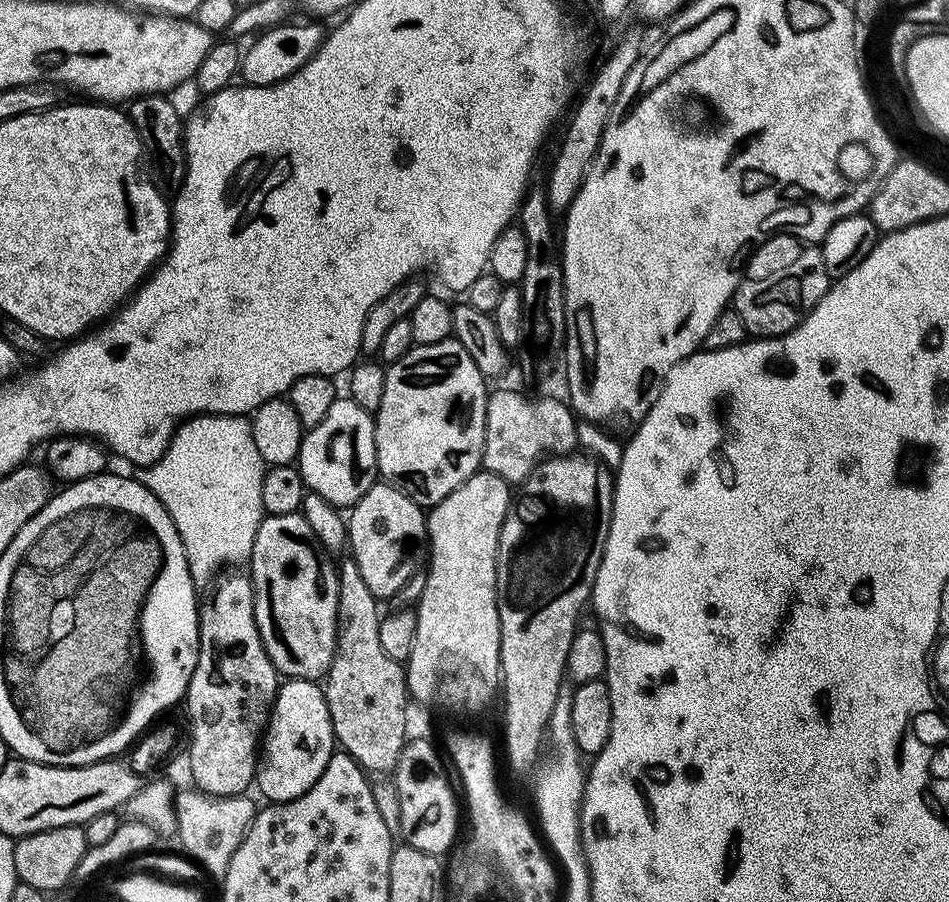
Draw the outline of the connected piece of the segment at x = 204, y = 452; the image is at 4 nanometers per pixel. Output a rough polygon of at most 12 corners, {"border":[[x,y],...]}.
{"border":[[183,421],[142,483],[193,584],[251,557],[265,471],[251,423]]}

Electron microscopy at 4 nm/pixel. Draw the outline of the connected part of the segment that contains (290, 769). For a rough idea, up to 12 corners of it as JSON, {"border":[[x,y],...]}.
{"border":[[315,680],[279,685],[255,787],[298,798],[334,751]]}

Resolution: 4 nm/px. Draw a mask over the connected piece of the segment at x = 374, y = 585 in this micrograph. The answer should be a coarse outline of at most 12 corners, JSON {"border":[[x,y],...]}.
{"border":[[377,482],[346,516],[347,547],[377,598],[416,568],[426,512]]}

